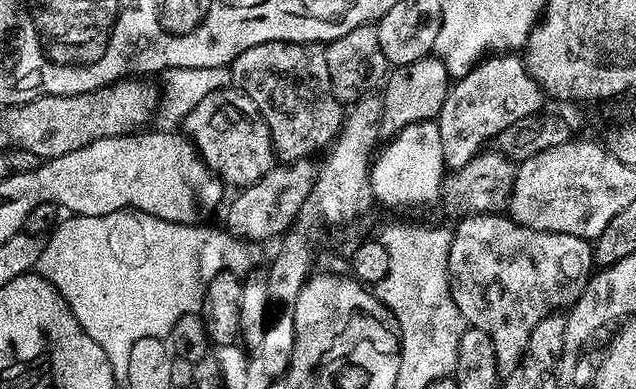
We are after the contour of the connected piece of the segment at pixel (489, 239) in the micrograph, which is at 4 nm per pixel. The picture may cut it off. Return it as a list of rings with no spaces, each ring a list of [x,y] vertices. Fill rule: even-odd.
[[[503,213],[464,215],[454,224],[449,249],[449,277],[453,301],[470,326],[489,333],[497,353],[497,369],[512,371],[519,364],[529,333],[546,315],[562,312],[576,303],[593,274],[593,247],[588,240],[569,233],[538,231],[515,222]]]

